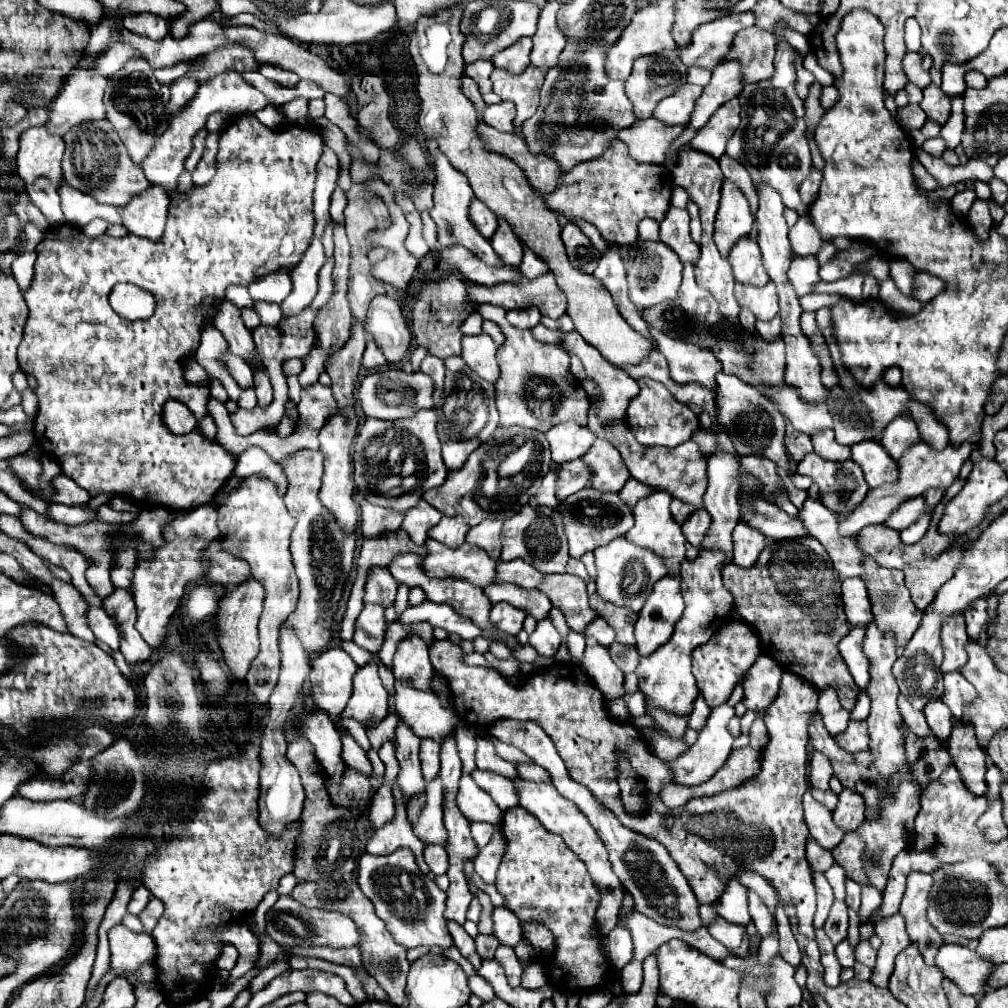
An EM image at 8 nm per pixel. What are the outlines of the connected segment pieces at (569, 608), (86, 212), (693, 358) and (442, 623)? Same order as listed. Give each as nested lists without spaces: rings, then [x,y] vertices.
[[[547,575],[539,591],[545,591],[545,595],[549,595],[551,603],[563,611],[569,629],[577,633],[583,633],[587,625],[599,617],[597,611],[589,607],[585,581],[575,575]]]
[[[63,185],[59,195],[61,195],[61,207],[63,207],[67,223],[83,227],[95,217],[103,217],[109,223],[119,223],[119,225],[123,223],[123,217],[117,207],[99,205],[87,193],[81,193],[69,185]]]
[[[649,325],[649,331],[657,349],[665,355],[669,363],[669,373],[673,381],[701,383],[707,389],[715,391],[715,375],[721,371],[721,363],[717,363],[711,351],[705,351],[693,343],[671,339],[669,335],[657,331],[653,325]]]
[[[423,601],[417,607],[407,607],[399,619],[403,623],[403,627],[413,625],[413,623],[423,623],[427,621],[433,627],[441,627],[447,633],[457,633],[461,639],[469,639],[473,641],[475,637],[485,637],[489,639],[489,635],[485,635],[485,631],[477,631],[477,627],[473,625],[471,619],[465,619],[461,615],[457,615],[449,605],[445,603],[431,603],[431,601]]]

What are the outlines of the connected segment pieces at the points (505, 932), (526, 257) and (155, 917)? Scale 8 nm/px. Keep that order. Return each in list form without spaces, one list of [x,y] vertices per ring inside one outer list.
[[[493,907],[491,919],[493,919],[493,935],[499,939],[499,943],[517,947],[517,943],[521,941],[521,927],[517,923],[517,917],[511,915],[507,909]]]
[[[523,245],[523,259],[521,259],[519,271],[521,271],[523,277],[535,279],[535,277],[543,275],[545,271],[549,271],[549,267],[547,267],[547,263],[537,253],[533,253],[529,247]]]
[[[151,897],[151,901],[149,901],[149,905],[141,911],[141,919],[143,919],[143,925],[145,925],[145,931],[147,933],[151,933],[153,929],[155,929],[155,925],[157,925],[157,921],[161,919],[161,915],[163,915],[163,903],[157,899],[157,897]]]

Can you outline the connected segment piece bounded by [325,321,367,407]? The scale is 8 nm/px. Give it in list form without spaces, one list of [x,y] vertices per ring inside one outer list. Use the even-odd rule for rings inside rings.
[[[355,321],[351,327],[349,341],[343,345],[343,349],[331,353],[325,363],[325,371],[329,373],[329,377],[333,381],[331,389],[333,389],[333,395],[335,395],[339,407],[355,405],[353,389],[359,379],[365,343],[367,343],[367,335],[365,335],[363,323]]]

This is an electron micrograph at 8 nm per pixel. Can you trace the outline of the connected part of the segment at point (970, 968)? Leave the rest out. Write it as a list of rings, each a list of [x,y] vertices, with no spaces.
[[[943,945],[937,953],[937,967],[943,971],[945,977],[949,977],[961,993],[965,995],[981,995],[987,993],[989,987],[989,975],[993,973],[995,965],[989,959],[983,959],[975,951],[963,945]]]

